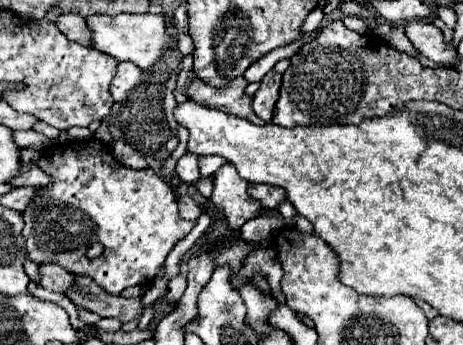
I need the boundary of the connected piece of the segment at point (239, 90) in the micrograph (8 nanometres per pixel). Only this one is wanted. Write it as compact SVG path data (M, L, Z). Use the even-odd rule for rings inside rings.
M193 77L191 83L187 85L187 97L199 105L219 109L229 115L243 115L245 119L259 123L261 119L253 113L251 97L245 95L245 87L247 87L247 81L243 77L229 81L221 89L203 83L199 77Z

